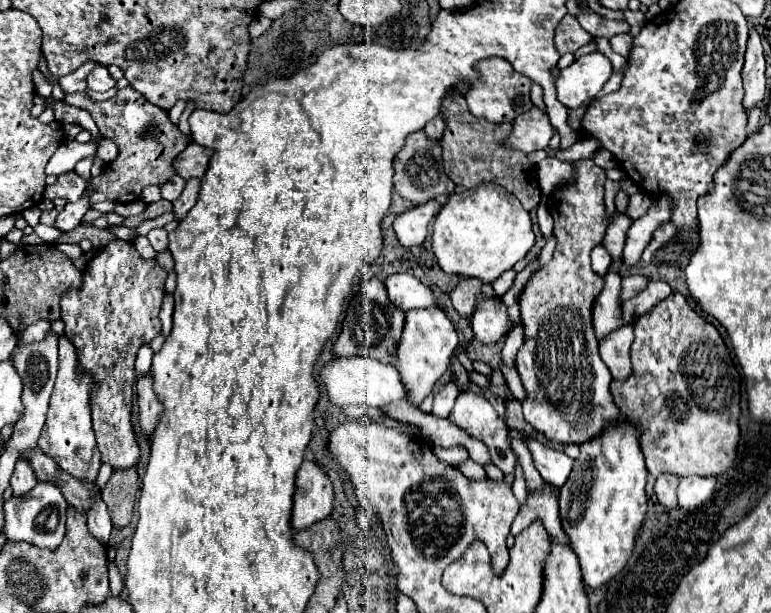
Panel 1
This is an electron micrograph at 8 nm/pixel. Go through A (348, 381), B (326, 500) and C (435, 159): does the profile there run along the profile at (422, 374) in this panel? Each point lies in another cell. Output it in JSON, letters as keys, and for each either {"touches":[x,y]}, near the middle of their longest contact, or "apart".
{"A":{"touches":[401,379]},"B":"apart","C":"apart"}

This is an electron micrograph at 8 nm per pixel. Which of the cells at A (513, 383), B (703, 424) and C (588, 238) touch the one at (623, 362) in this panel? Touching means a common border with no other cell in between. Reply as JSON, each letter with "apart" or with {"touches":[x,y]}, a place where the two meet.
{"A":"apart","B":{"touches":[629,357]},"C":{"touches":[604,362]}}

